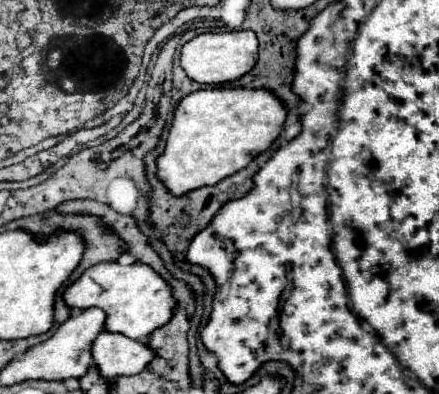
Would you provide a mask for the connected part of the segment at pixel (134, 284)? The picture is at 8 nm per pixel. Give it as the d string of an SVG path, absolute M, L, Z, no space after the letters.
M102 262L88 268L76 282L72 282L64 294L64 302L72 310L102 308L106 312L108 332L118 332L134 340L146 340L156 328L164 326L176 306L168 284L146 264L128 264L120 266L118 262Z

